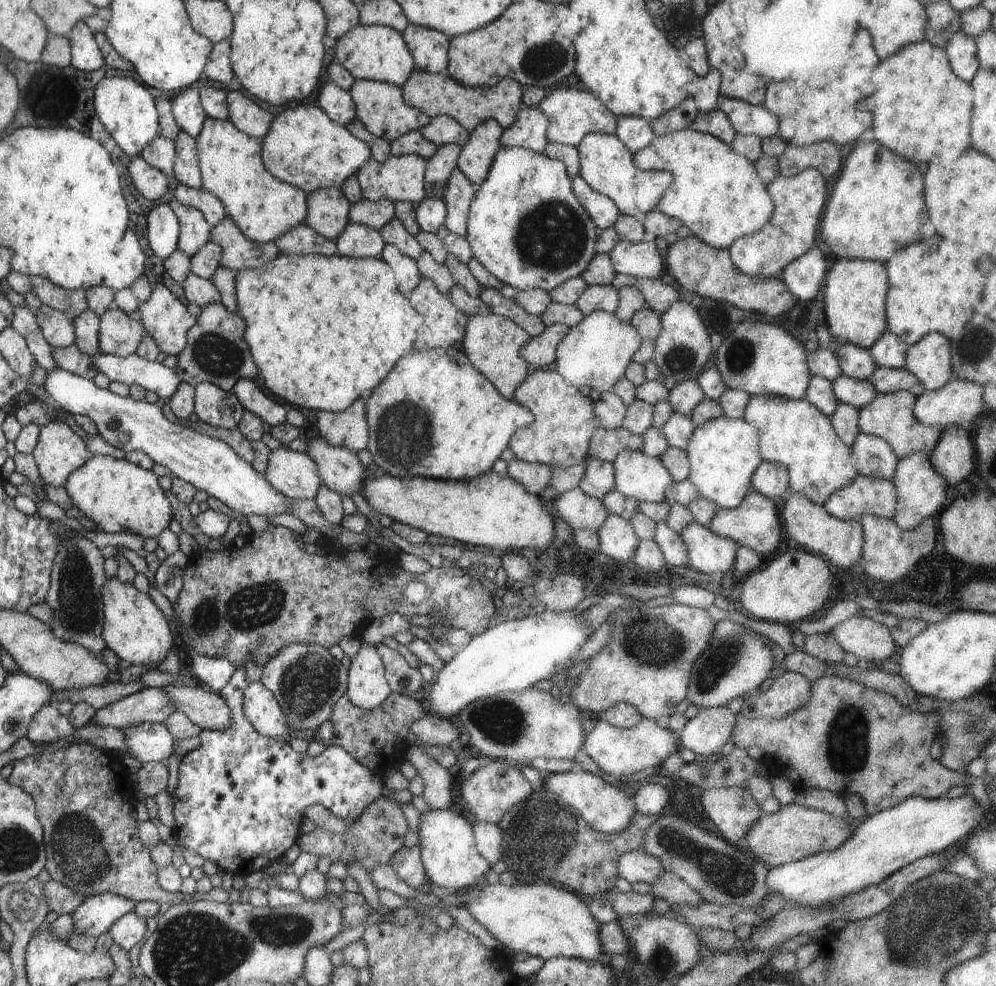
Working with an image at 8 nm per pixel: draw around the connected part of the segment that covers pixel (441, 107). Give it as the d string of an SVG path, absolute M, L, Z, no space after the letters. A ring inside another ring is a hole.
M416 69L408 82L401 87L403 98L411 107L436 118L448 116L457 121L466 131L476 129L484 120L496 120L504 130L510 128L518 120L519 112L524 107L524 87L512 78L502 78L492 87L466 87L458 80L452 79L446 72L432 74L428 71Z

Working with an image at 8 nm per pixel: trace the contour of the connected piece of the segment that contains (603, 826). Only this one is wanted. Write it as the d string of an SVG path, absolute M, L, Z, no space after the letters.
M577 768L568 773L550 774L545 777L543 791L552 792L564 803L574 807L588 826L604 834L616 834L616 832L628 830L628 824L637 813L633 798L629 797L626 792L604 782L601 777Z

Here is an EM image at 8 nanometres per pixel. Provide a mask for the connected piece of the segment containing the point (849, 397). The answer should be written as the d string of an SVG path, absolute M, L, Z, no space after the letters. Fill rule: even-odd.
M844 374L832 382L832 390L840 403L850 404L858 409L872 402L874 396L878 394L869 380L856 380Z

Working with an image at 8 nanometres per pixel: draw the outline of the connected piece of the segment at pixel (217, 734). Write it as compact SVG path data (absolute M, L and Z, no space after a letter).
M240 668L219 691L218 694L231 708L232 724L226 730L204 729L201 732L202 743L180 762L178 784L171 793L174 836L178 844L202 856L205 861L211 861L215 869L241 877L263 871L274 862L274 858L278 860L290 846L296 844L296 838L302 836L301 824L306 808L323 803L335 816L352 822L358 820L376 798L382 797L385 787L383 775L368 770L344 748L330 745L318 756L312 756L293 750L287 739L272 739L259 734L243 710L244 690L249 684L246 670Z

